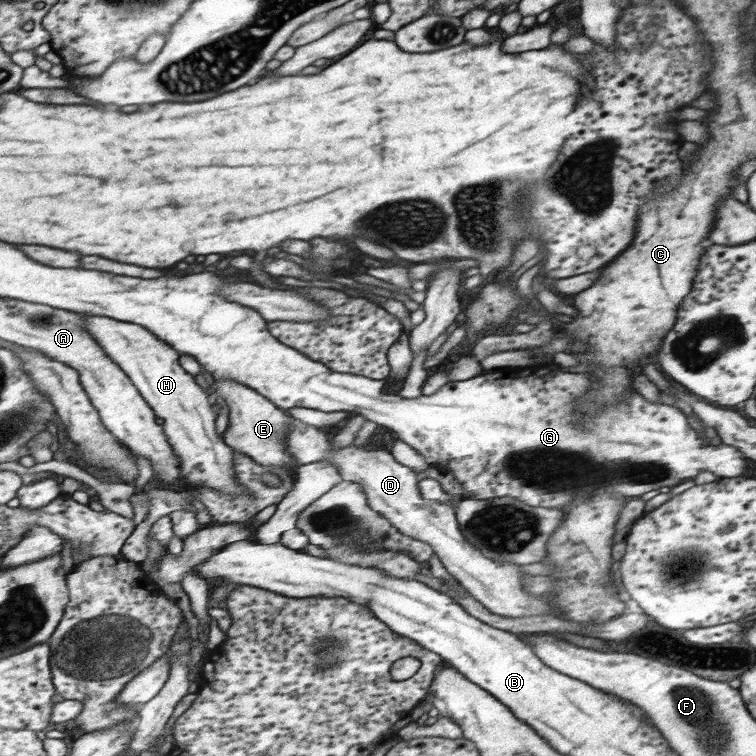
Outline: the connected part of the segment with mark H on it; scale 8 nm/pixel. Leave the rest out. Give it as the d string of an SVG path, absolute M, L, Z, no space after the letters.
M82 314L82 324L85 331L89 332L103 351L130 376L133 384L142 392L145 400L154 408L156 416L164 426L167 438L179 455L182 464L183 478L186 480L186 487L197 488L199 485L209 485L219 491L225 491L231 495L243 495L249 490L245 490L243 484L239 484L239 478L235 476L235 451L224 440L224 436L217 434L214 404L206 389L201 388L195 377L183 368L180 364L181 354L167 342L159 339L150 329L142 325L133 324L126 321L114 320L107 316L94 316L93 314Z

